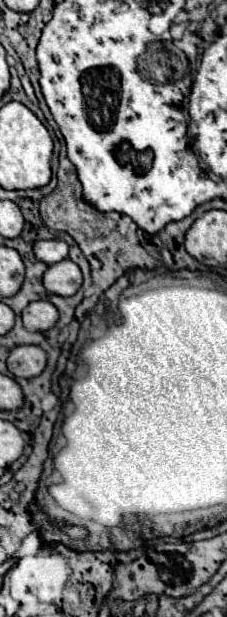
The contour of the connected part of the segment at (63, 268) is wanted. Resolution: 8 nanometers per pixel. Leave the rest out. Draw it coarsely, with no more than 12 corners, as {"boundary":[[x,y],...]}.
{"boundary":[[70,259],[44,273],[48,293],[70,297],[82,285],[82,271]]}

